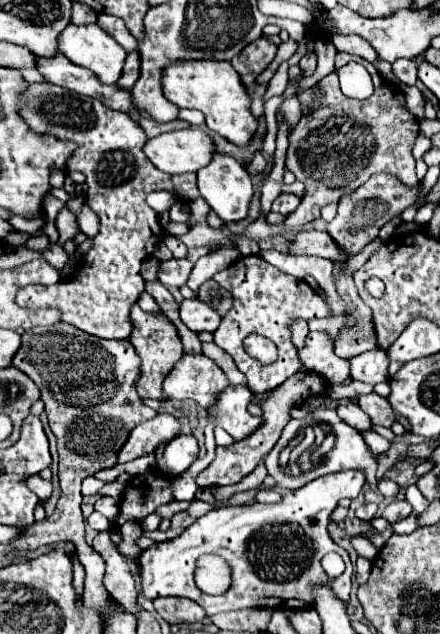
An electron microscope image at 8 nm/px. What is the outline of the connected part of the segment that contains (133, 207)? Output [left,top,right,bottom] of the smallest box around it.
[17,82,199,338]

